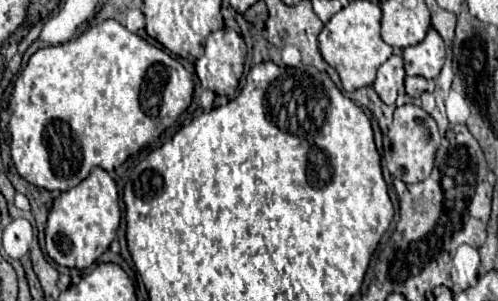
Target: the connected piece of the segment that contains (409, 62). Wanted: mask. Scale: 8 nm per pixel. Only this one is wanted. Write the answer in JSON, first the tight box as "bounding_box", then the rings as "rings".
{"bounding_box":[400,29,444,79],"rings":[[[430,29],[426,39],[418,45],[400,51],[406,75],[420,75],[424,79],[434,79],[444,65],[444,41],[436,29]]]}

